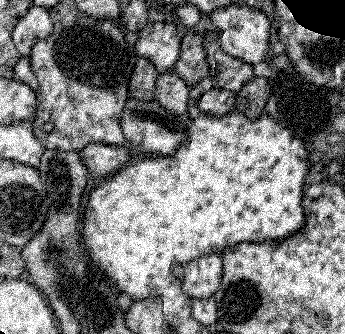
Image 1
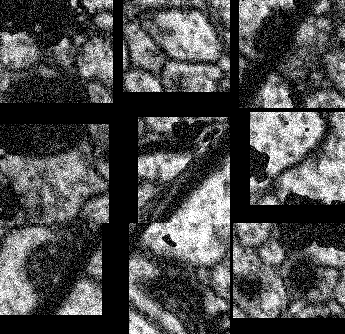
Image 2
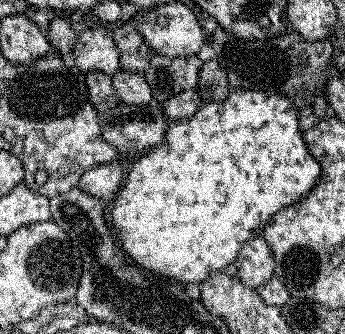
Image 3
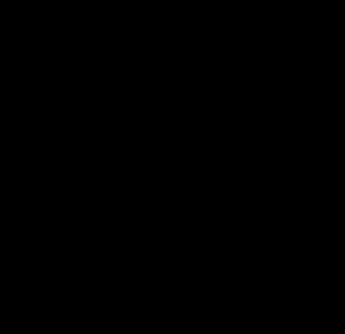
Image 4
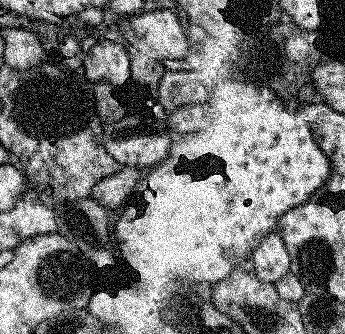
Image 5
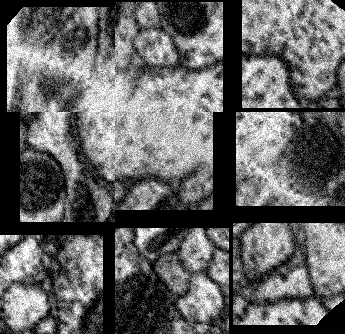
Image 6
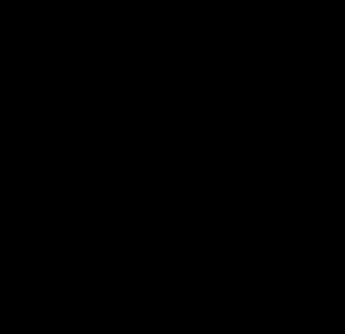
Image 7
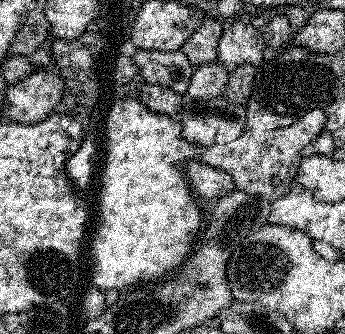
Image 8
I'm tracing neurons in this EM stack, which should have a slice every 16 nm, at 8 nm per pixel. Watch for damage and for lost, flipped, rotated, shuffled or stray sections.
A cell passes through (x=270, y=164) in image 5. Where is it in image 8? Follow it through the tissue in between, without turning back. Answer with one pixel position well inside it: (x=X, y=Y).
(x=112, y=212)

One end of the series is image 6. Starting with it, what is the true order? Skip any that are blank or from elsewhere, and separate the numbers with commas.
6, 5, 2, 8, 1, 3

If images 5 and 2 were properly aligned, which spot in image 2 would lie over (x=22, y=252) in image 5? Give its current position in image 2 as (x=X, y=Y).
(x=8, y=243)

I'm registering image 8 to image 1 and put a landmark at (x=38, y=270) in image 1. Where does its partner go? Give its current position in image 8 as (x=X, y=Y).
(x=206, y=311)

